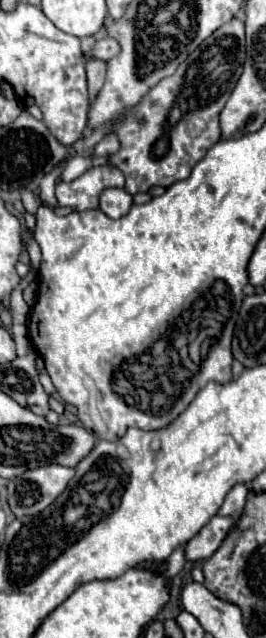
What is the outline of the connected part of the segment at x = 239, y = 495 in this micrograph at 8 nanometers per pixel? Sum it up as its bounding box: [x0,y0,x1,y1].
[220,485,248,517]

